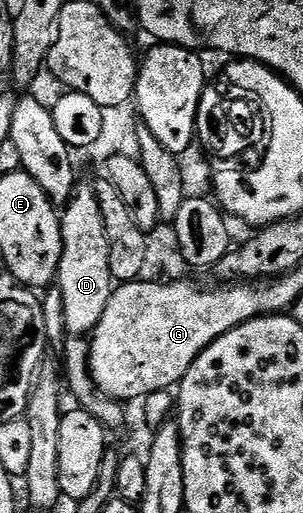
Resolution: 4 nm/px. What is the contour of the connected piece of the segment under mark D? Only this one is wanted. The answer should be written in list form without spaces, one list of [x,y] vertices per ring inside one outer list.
[[[77,185],[76,193],[63,207],[60,231],[62,256],[58,285],[62,304],[66,304],[66,329],[72,336],[88,336],[102,320],[102,312],[106,312],[106,304],[114,289],[106,224],[102,220],[102,208],[98,208],[95,185]]]

